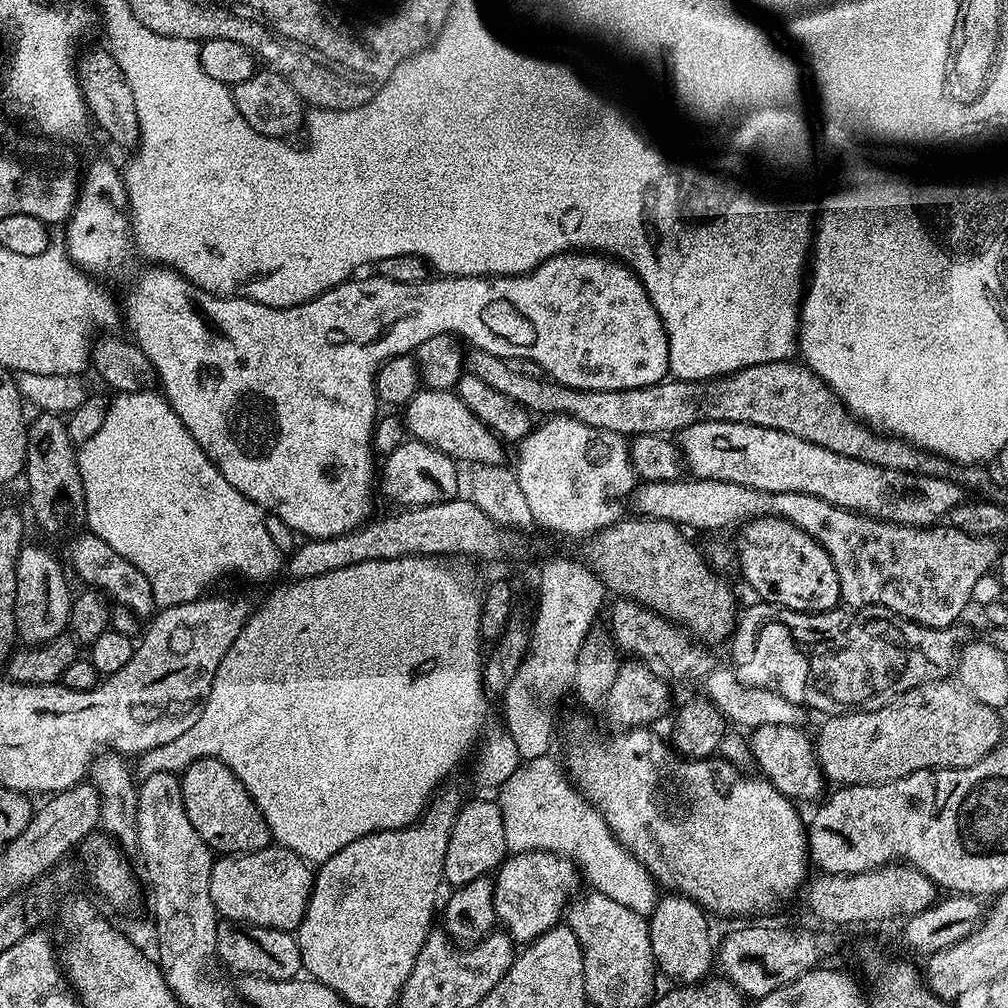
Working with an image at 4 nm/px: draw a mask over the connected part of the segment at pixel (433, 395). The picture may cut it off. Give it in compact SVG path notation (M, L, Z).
M424 388L416 393L415 398L403 405L402 419L407 435L413 440L442 450L442 454L452 457L457 462L469 460L472 466L503 465L505 441L495 436L490 429L461 401L455 391L430 390Z

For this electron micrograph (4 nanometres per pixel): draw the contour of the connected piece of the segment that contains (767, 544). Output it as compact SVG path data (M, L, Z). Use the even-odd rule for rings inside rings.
M762 516L758 520L750 520L743 525L738 544L738 568L744 580L757 592L759 599L765 604L776 604L780 608L789 608L795 612L831 612L841 603L840 583L834 570L834 562L830 562L830 554L810 534L806 534L798 526L776 516Z

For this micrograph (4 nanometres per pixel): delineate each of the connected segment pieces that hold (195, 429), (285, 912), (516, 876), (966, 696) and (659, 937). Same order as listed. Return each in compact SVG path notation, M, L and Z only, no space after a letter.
M565 254L563 256L555 256L548 260L545 264L539 264L533 272L529 272L522 276L500 276L497 278L483 278L480 276L455 276L453 278L432 278L436 280L428 280L425 284L403 284L400 280L387 280L384 276L368 276L365 280L356 280L357 278L349 278L344 283L339 284L336 288L331 288L329 292L323 292L321 296L316 296L313 300L308 300L305 304L299 304L293 308L271 308L265 304L259 304L253 300L246 300L234 296L217 296L211 292L204 291L203 288L192 284L184 276L180 275L173 268L167 266L144 266L140 273L132 280L132 285L128 288L128 297L125 298L123 304L123 319L128 320L128 328L131 339L146 354L146 358L150 358L150 362L156 367L156 375L158 377L159 387L162 389L162 395L168 401L168 405L174 410L174 414L178 414L178 418L182 422L182 426L186 426L186 430L190 430L190 434L194 438L194 442L198 442L198 446L202 446L202 450L210 458L210 462L214 462L214 466L222 474L222 478L226 478L226 482L230 482L230 486L234 486L234 490L238 490L246 498L250 498L265 513L277 516L292 528L294 533L308 540L330 540L335 536L345 536L347 532L353 532L356 528L363 528L369 523L372 512L372 488L374 492L374 481L378 476L377 465L372 465L374 453L372 451L372 429L376 426L378 419L378 401L376 399L376 372L390 358L395 356L406 356L415 353L418 346L422 346L422 342L426 342L426 338L434 338L434 334L446 334L451 332L453 336L461 341L467 342L473 349L480 349L489 352L492 355L500 357L503 361L510 358L524 358L530 362L540 365L540 371L549 381L556 381L557 384L563 384L568 388L576 388L578 391L626 391L635 388L650 387L658 384L669 375L668 370L668 335L660 322L660 315L654 310L648 295L644 290L643 284L631 271L628 272L618 264L614 264L610 260L598 260L594 254Z
M269 846L257 852L224 854L212 866L210 898L223 919L295 933L308 909L313 879L309 861L288 848Z
M518 852L509 855L496 869L492 882L494 910L499 927L517 945L531 944L543 932L549 932L561 923L570 901L581 891L580 884L582 876L576 865L556 852Z
M938 679L925 680L916 688L895 696L890 703L827 717L814 742L825 777L842 786L874 785L927 768L969 768L999 748L1002 743L1000 735L1004 732L1001 713L980 702L955 679Z
M664 894L657 899L656 908L647 917L650 930L650 946L656 959L656 967L681 985L698 984L714 968L714 944L708 933L708 920L705 909L688 896Z

